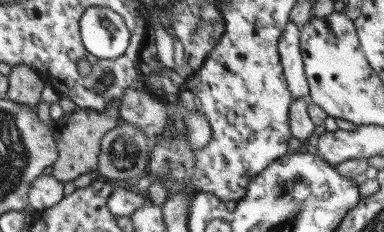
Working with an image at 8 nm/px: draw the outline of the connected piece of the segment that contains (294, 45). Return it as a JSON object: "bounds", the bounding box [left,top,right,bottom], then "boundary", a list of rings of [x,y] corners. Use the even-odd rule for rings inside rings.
{"bounds":[278,22,310,99],"boundary":[[[290,22],[278,43],[282,66],[285,68],[286,80],[294,99],[309,98],[310,85],[305,71],[301,47],[301,29]]]}

